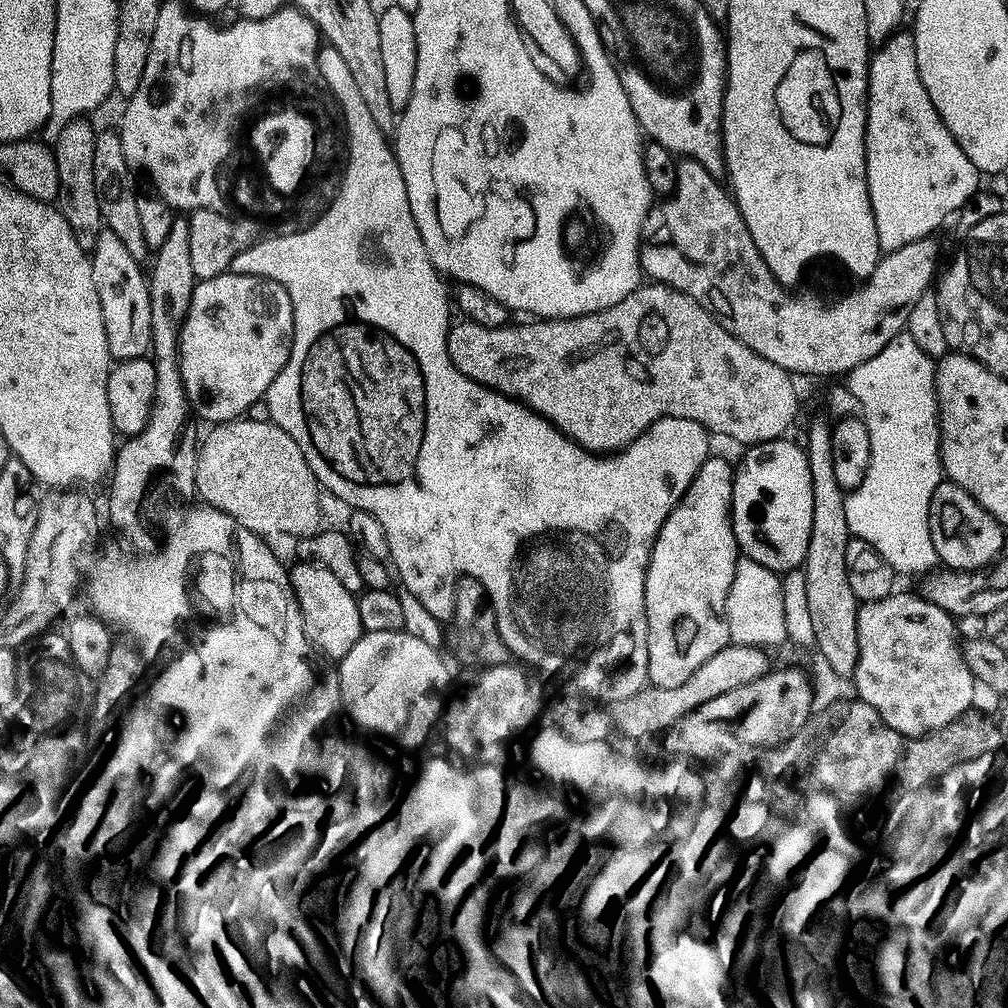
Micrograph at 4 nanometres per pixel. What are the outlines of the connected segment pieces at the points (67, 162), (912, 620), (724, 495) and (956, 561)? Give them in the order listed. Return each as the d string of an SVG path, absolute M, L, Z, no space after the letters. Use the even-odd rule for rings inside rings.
M87 117L75 119L62 130L62 134L55 140L53 147L61 182L57 205L71 229L74 230L79 246L89 254L95 252L100 233L104 230L94 174L99 135L98 132L95 132L90 121L91 119Z
M893 594L893 596L886 598L882 602L874 602L876 608L869 608L867 604L864 604L860 609L858 614L858 646L860 647L860 653L858 654L857 668L854 675L854 683L856 682L855 695L859 699L865 700L870 706L874 706L874 710L878 710L880 717L894 730L898 730L898 734L903 736L930 736L933 732L940 732L943 728L950 727L954 722L958 722L964 717L967 712L973 711L972 703L974 702L974 688L977 680L966 664L962 640L956 637L957 617L952 616L942 606L936 606L934 602L925 600L923 595L900 595Z
M713 456L707 460L702 466L702 470L698 474L698 478L695 482L690 486L690 490L688 491L688 495L684 497L683 500L680 501L679 504L676 505L675 510L670 514L670 518L664 524L662 530L660 531L659 538L656 539L656 545L654 546L654 550L652 551L652 561L650 562L650 566L648 567L648 578L646 580L646 604L648 610L648 641L650 642L650 674L648 675L651 687L661 688L662 690L675 690L677 686L682 686L688 679L694 675L698 674L698 670L702 666L706 666L706 662L710 662L710 658L714 658L714 654L718 654L718 650L722 650L723 648L728 647L729 644L733 643L731 638L730 626L728 625L728 614L727 614L727 599L730 598L730 590L731 586L734 585L736 568L740 564L740 559L742 557L742 553L740 551L740 544L736 540L736 534L734 532L734 526L732 525L732 499L734 498L734 482L736 481L736 468L734 464L730 461L724 461L720 457Z
M951 482L940 483L930 502L930 530L934 550L940 555L940 564L953 572L982 572L991 569L1000 557L1001 550L1006 546L1005 525L999 524L979 502L970 494L966 494L966 490Z

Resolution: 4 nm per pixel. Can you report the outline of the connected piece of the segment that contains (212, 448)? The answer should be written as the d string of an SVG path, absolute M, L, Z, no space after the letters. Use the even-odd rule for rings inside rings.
M241 418L215 425L211 431L200 445L196 475L196 491L205 505L230 514L261 538L303 538L321 531L322 489L314 488L314 470L310 470L302 446L286 430L274 423Z

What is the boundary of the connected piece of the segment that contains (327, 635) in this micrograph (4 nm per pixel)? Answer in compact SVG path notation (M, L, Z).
M299 563L298 567L293 567L290 579L299 599L301 619L312 646L335 662L341 662L366 633L355 593L346 590L346 586L330 570L317 564Z

